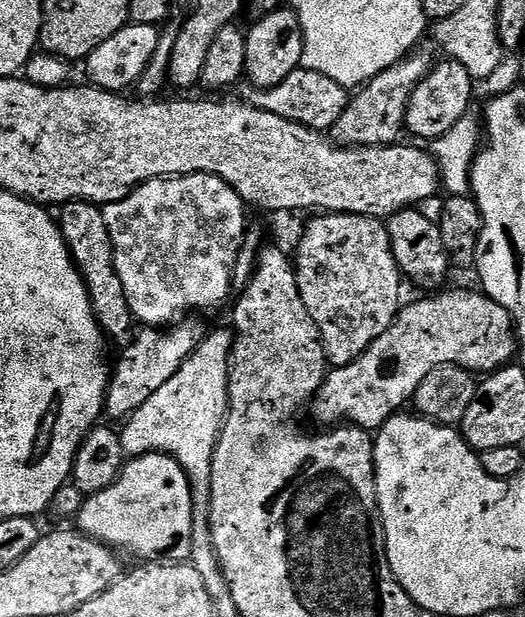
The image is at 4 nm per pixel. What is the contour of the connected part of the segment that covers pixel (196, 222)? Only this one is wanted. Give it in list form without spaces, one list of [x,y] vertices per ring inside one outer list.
[[[177,175],[151,179],[140,184],[128,196],[103,208],[106,229],[110,233],[118,281],[126,293],[133,316],[141,324],[167,328],[185,313],[204,313],[216,307],[233,290],[232,270],[244,245],[246,204],[229,183],[213,175]]]

